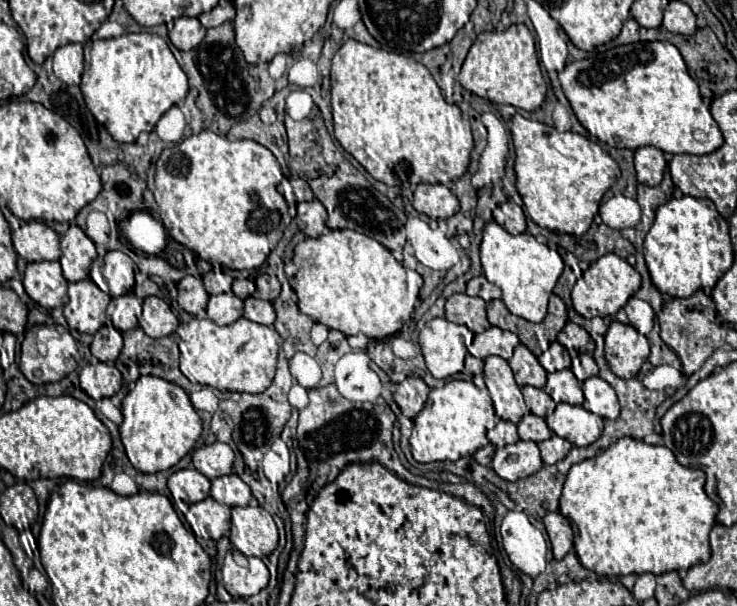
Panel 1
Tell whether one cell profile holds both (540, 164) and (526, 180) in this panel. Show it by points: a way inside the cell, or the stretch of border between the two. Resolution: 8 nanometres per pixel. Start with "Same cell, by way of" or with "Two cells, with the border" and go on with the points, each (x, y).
Same cell, by way of (525, 175)

